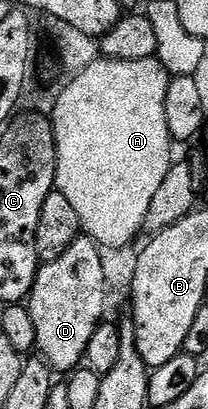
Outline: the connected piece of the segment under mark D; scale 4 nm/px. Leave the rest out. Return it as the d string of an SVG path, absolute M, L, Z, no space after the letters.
M89 236L78 237L56 262L48 262L39 267L34 285L28 297L28 307L32 314L32 323L36 326L37 351L41 359L50 365L55 373L69 373L83 363L88 341L96 334L96 326L103 323L106 312L106 268L102 265L103 249L99 248Z

